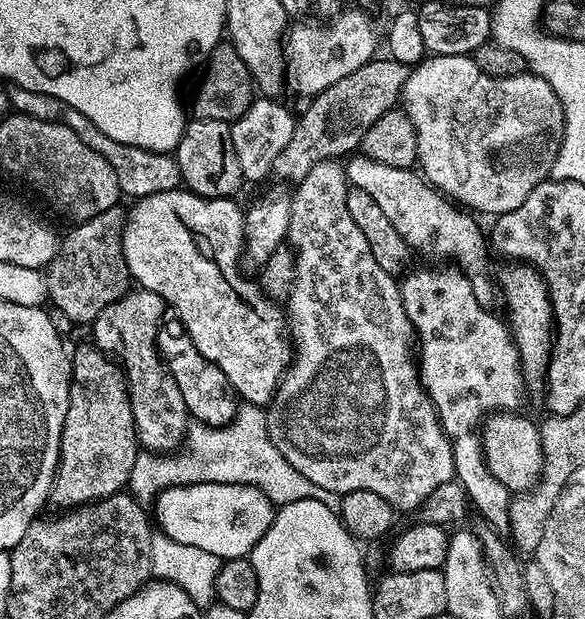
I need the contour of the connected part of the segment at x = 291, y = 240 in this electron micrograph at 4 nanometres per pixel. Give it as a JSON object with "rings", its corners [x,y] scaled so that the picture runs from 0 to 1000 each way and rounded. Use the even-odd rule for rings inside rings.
{"rings":[[[566,257],[540,265],[532,281],[525,281],[525,288],[518,288],[497,310],[497,359],[491,393],[508,414],[508,428],[504,430],[504,462],[491,486],[491,541],[501,565],[501,586],[494,590],[492,601],[480,609],[474,633],[456,659],[460,706],[463,714],[470,714],[477,733],[484,733],[484,740],[491,740],[491,746],[497,746],[497,753],[504,753],[511,766],[518,766],[518,772],[532,772],[538,785],[552,785],[552,792],[566,792],[578,798],[607,792],[634,792],[634,798],[648,798],[648,805],[655,805],[680,829],[711,829],[725,814],[726,806],[744,792],[744,785],[757,785],[757,779],[776,774],[771,714],[750,682],[747,664],[740,661],[732,637],[720,624],[716,596],[708,582],[706,522],[699,519],[689,501],[689,481],[680,454],[668,443],[662,443],[662,436],[655,436],[648,423],[641,423],[641,410],[634,410],[634,397],[627,397],[627,384],[621,384],[614,365],[607,365],[607,359],[602,357],[600,346],[593,346],[597,305],[588,270],[574,257]]]}

